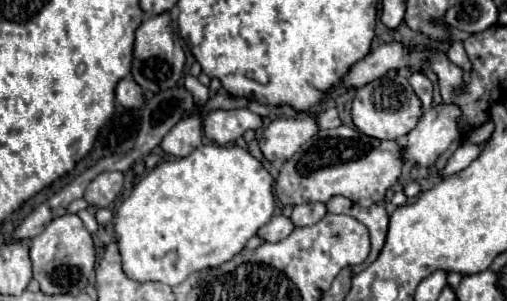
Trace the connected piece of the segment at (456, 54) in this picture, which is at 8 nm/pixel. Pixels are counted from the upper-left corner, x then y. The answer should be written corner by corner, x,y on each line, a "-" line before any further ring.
451,40
449,48
447,48
447,56
449,56
451,62
455,62
457,66
461,66
465,74
469,74
469,70
471,70
471,62
469,62
465,50
463,50
463,42
461,42
461,40

